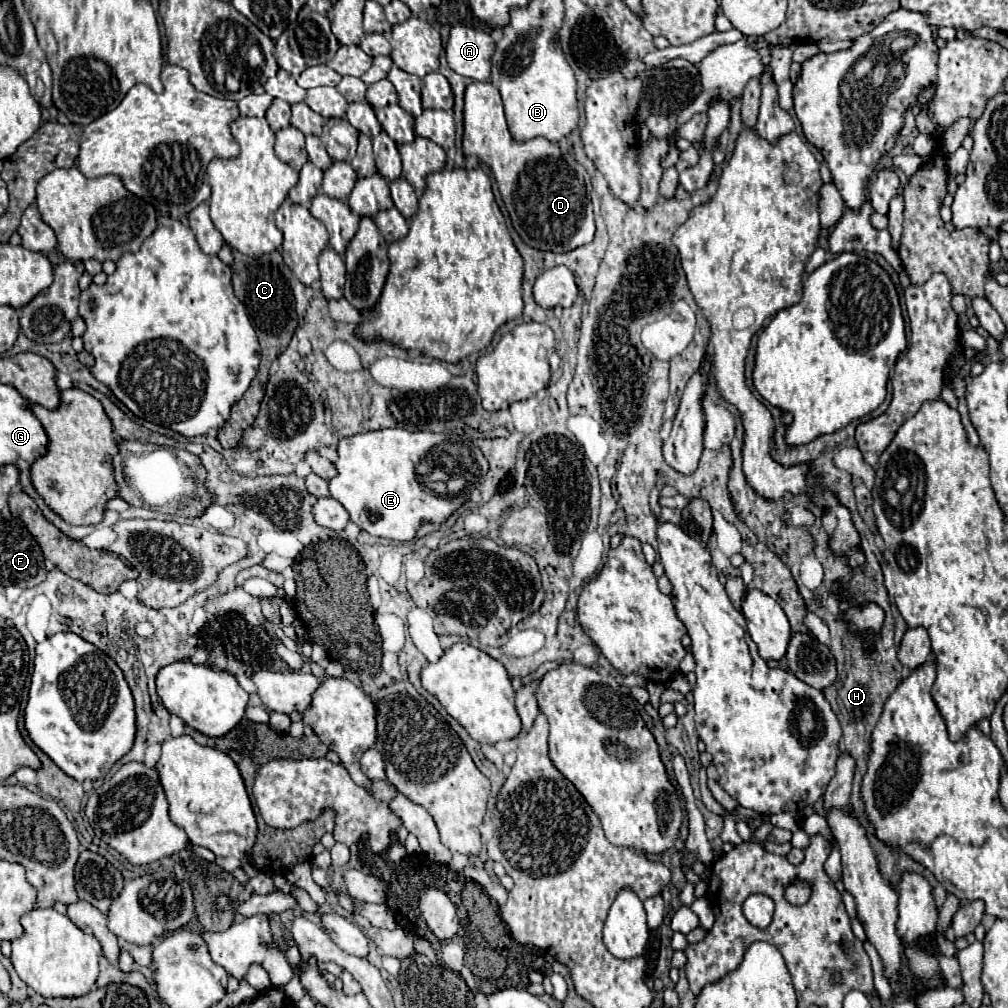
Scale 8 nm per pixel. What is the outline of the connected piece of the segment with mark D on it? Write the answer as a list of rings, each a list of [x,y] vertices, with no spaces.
[[[471,82],[465,90],[465,134],[463,134],[463,152],[465,156],[477,156],[483,164],[487,164],[495,176],[495,182],[501,192],[501,200],[509,212],[513,228],[517,234],[535,250],[551,250],[551,252],[567,252],[575,250],[583,244],[589,244],[595,238],[595,218],[589,190],[589,174],[583,166],[567,166],[563,152],[557,144],[535,138],[527,142],[515,142],[507,130],[503,102],[499,90],[491,82]]]

